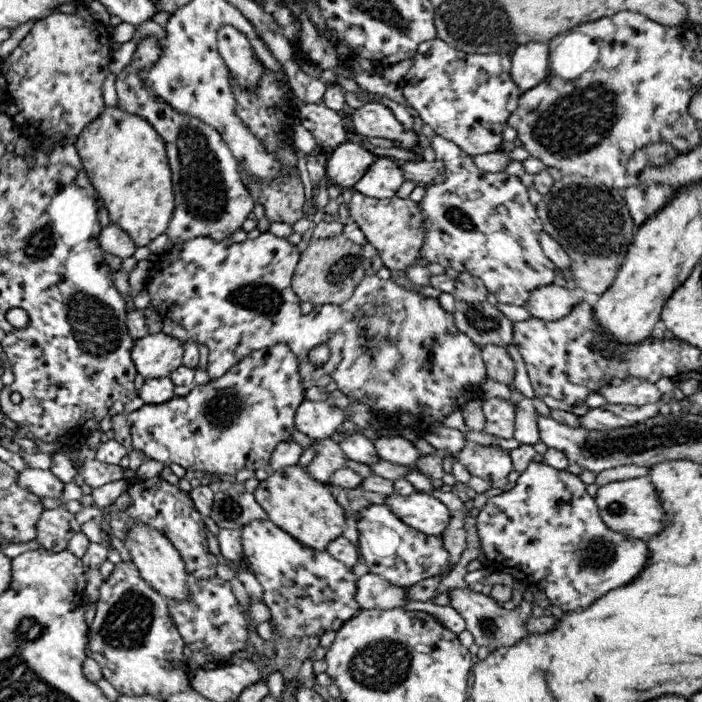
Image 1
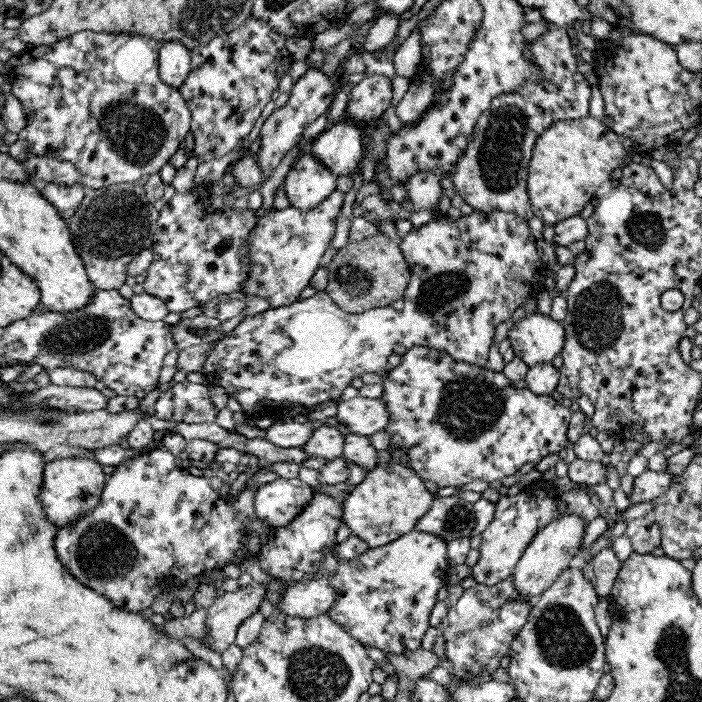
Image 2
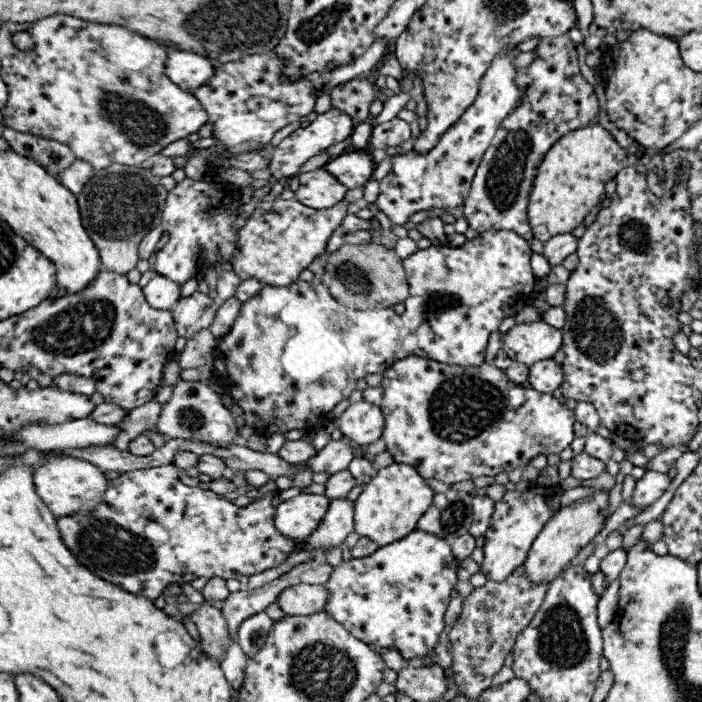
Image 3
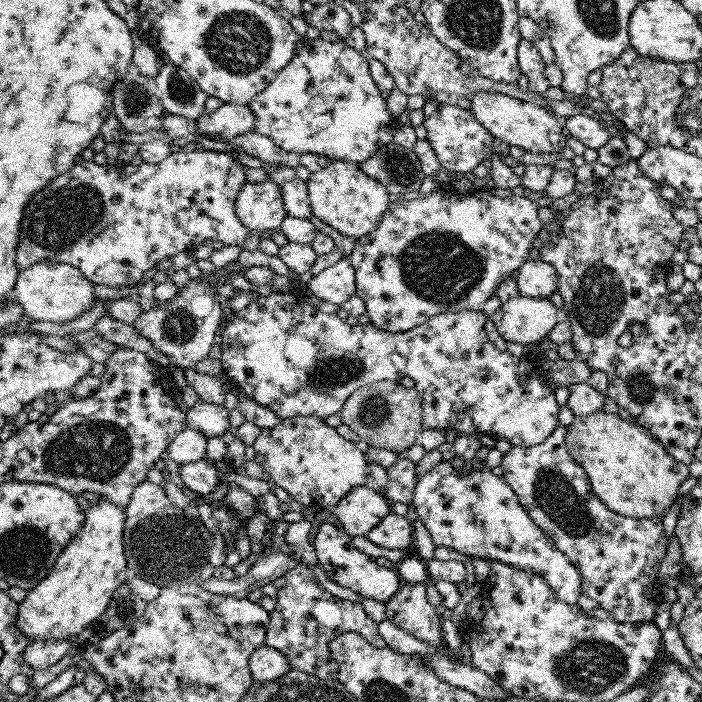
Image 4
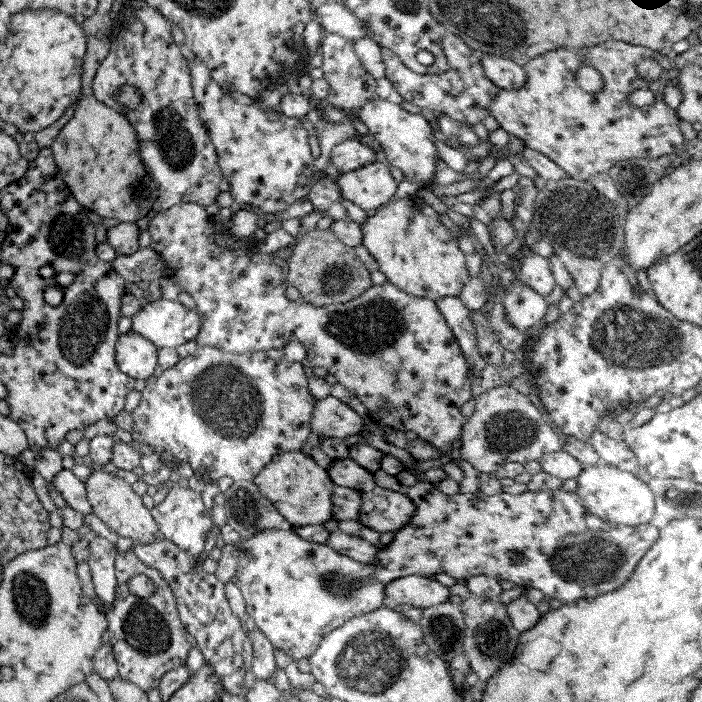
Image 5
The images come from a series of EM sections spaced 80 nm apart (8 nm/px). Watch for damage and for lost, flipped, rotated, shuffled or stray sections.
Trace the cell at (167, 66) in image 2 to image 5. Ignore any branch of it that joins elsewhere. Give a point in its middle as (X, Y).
(507, 74)

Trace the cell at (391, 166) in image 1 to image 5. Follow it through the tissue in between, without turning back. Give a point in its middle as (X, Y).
(368, 188)

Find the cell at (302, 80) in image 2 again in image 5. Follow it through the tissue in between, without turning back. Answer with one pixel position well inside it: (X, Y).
(406, 138)

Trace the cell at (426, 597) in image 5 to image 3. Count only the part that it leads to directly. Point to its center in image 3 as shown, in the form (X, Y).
(302, 600)

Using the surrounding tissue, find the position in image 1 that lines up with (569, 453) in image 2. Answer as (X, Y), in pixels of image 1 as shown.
(127, 455)

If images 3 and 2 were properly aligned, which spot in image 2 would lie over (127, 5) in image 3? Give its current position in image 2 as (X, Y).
(135, 12)

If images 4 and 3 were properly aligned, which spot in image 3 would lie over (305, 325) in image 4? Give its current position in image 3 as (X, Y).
(318, 387)

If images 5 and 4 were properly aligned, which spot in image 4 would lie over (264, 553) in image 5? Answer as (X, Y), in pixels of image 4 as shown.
(364, 129)

